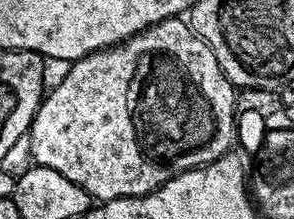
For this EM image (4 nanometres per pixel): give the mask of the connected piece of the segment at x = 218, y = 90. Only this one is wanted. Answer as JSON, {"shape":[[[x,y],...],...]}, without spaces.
{"shape":[[[174,17],[164,19],[116,47],[106,47],[104,51],[93,51],[82,59],[72,60],[69,72],[61,79],[57,88],[50,90],[37,106],[33,124],[29,127],[29,153],[32,162],[39,167],[55,169],[55,173],[63,173],[67,181],[75,181],[79,189],[83,189],[93,201],[108,201],[111,199],[140,199],[159,190],[169,179],[181,175],[185,171],[194,171],[196,167],[205,167],[214,163],[221,155],[230,154],[235,143],[233,117],[237,113],[237,91],[233,82],[225,76],[223,69],[219,69],[219,61],[215,61],[215,53],[211,53],[209,46],[193,32],[184,18]]]}

